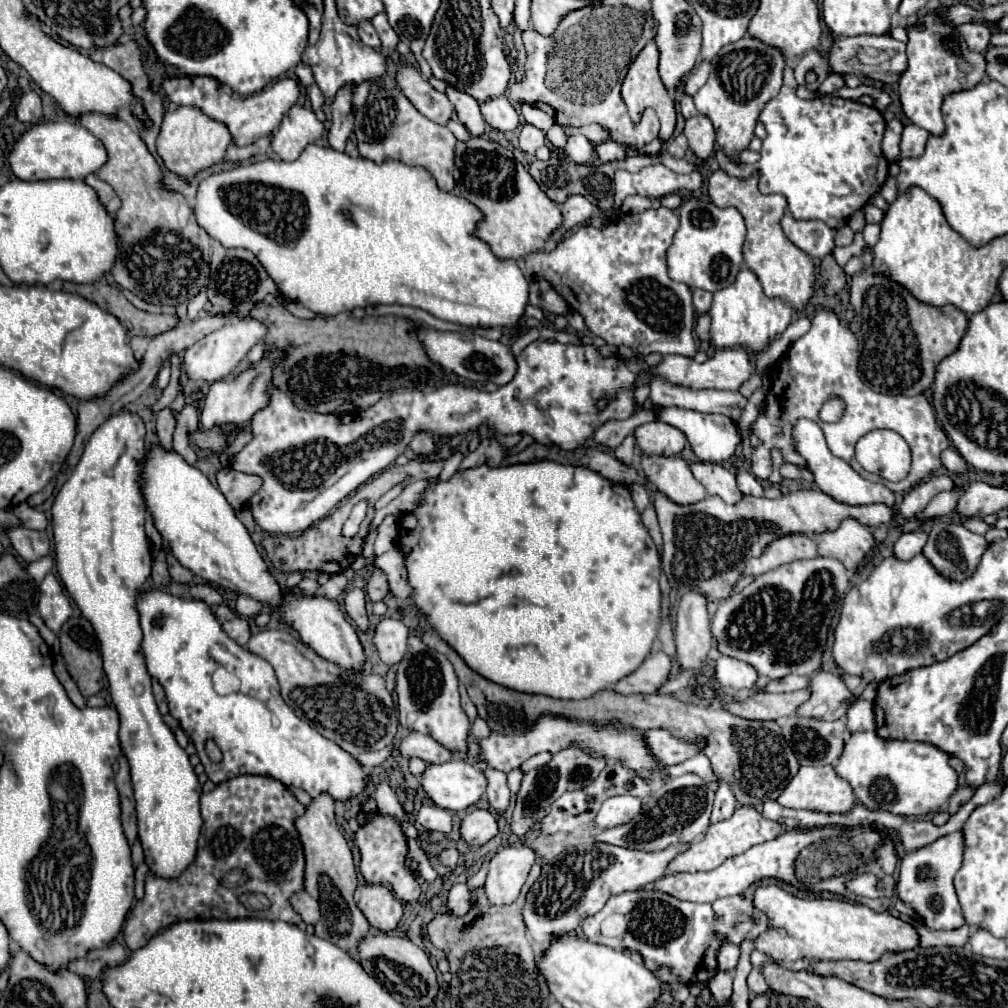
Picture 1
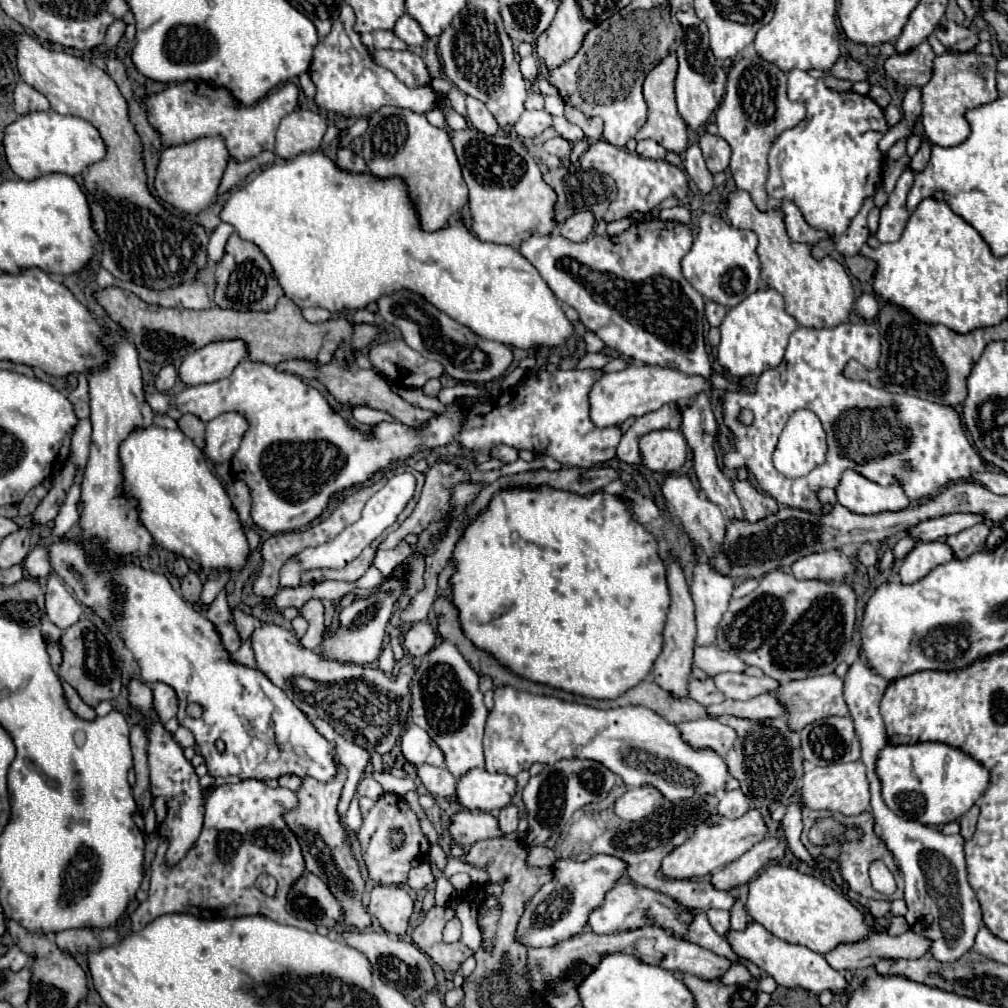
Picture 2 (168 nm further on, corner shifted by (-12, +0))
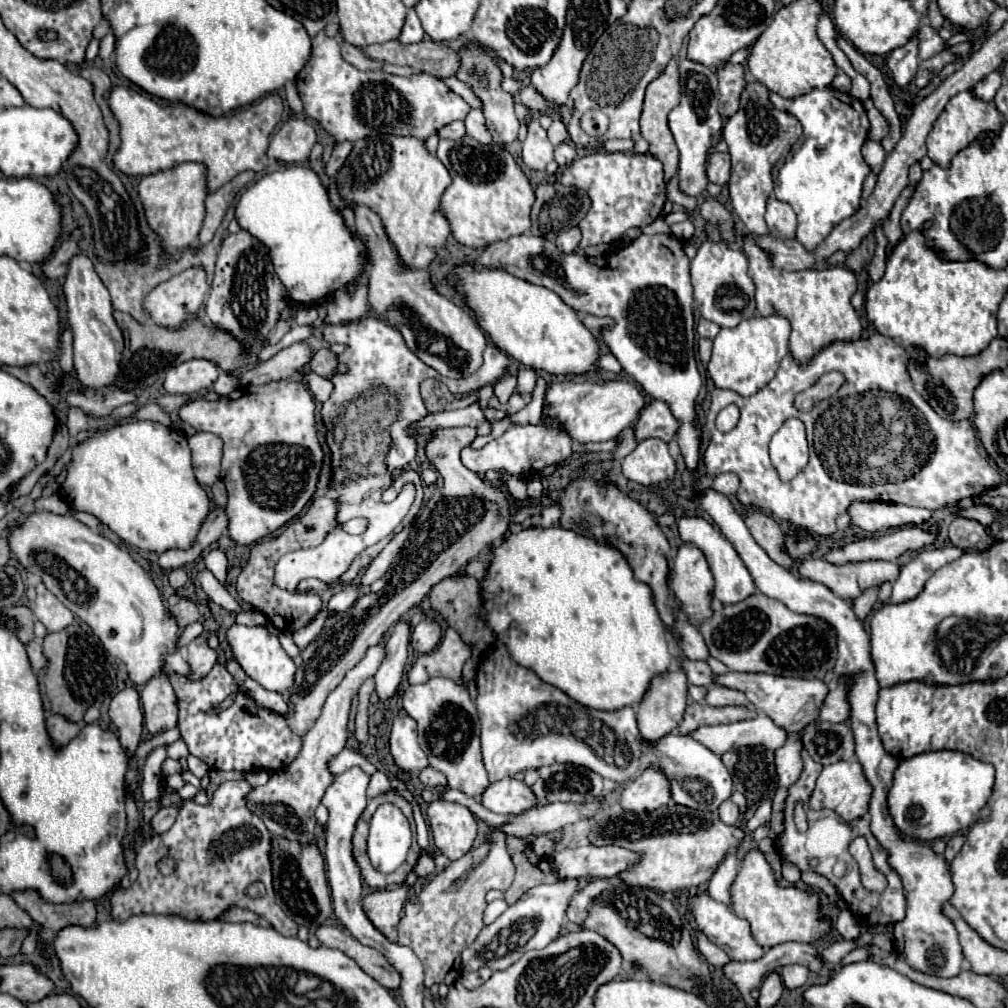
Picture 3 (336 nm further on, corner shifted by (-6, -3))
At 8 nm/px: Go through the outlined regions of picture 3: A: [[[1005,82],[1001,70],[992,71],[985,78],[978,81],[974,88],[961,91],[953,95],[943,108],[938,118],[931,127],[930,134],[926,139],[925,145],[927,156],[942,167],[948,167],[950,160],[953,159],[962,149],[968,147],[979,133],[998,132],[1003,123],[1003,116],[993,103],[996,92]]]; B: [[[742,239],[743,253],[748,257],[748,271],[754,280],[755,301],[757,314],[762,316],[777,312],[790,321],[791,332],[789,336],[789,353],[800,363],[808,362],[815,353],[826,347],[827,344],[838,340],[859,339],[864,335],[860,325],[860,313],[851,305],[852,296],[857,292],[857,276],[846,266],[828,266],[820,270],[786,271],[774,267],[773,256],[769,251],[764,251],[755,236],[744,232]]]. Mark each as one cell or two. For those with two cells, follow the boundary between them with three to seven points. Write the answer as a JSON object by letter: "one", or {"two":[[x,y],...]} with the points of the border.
{"A":{"two":[[973,88],[973,92],[977,96],[992,102]]},"B":"one"}

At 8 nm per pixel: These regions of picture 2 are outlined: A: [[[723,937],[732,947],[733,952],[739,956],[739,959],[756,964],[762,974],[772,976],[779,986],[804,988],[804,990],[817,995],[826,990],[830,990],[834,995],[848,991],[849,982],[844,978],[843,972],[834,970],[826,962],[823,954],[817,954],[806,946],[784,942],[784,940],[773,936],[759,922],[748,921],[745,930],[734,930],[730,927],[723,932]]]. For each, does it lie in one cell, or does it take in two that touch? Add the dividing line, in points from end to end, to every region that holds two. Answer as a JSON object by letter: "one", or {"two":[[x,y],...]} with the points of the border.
{"A":"one"}

